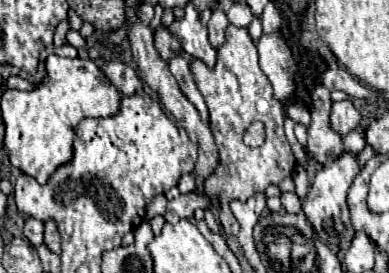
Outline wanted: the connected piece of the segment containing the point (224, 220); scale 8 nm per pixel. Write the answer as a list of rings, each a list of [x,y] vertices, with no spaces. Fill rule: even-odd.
[[[232,24],[226,28],[226,42],[218,48],[216,66],[212,70],[200,60],[192,60],[190,70],[198,84],[198,90],[206,100],[210,112],[210,130],[220,152],[220,166],[204,182],[204,192],[206,196],[220,198],[220,224],[228,234],[236,236],[240,232],[240,226],[232,216],[228,204],[232,200],[246,202],[254,192],[264,192],[270,184],[280,184],[284,178],[292,176],[296,160],[284,136],[282,102],[276,102],[272,98],[272,86],[258,66],[258,52],[246,28],[236,28]],[[254,120],[260,120],[266,126],[266,142],[260,148],[248,148],[242,142],[244,130]]]

